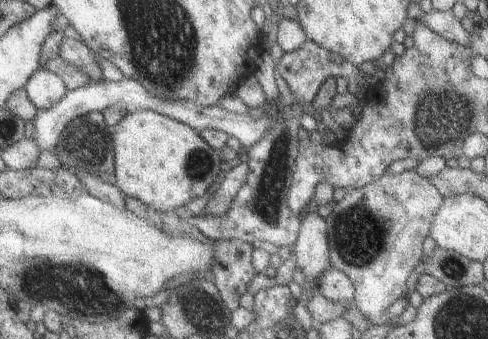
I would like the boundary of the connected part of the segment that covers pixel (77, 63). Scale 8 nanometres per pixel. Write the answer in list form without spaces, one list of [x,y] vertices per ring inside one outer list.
[[[64,37],[58,45],[58,56],[67,63],[73,64],[77,69],[84,71],[84,74],[91,78],[90,83],[102,79],[98,65],[82,41]]]

